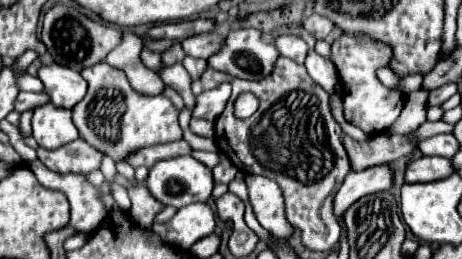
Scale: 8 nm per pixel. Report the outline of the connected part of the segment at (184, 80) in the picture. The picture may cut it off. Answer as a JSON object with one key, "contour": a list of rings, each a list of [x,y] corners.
{"contour":[[[182,63],[168,67],[160,73],[160,77],[166,86],[180,90],[180,96],[184,98],[184,104],[192,110],[194,108],[194,94],[191,92],[190,76]]]}

